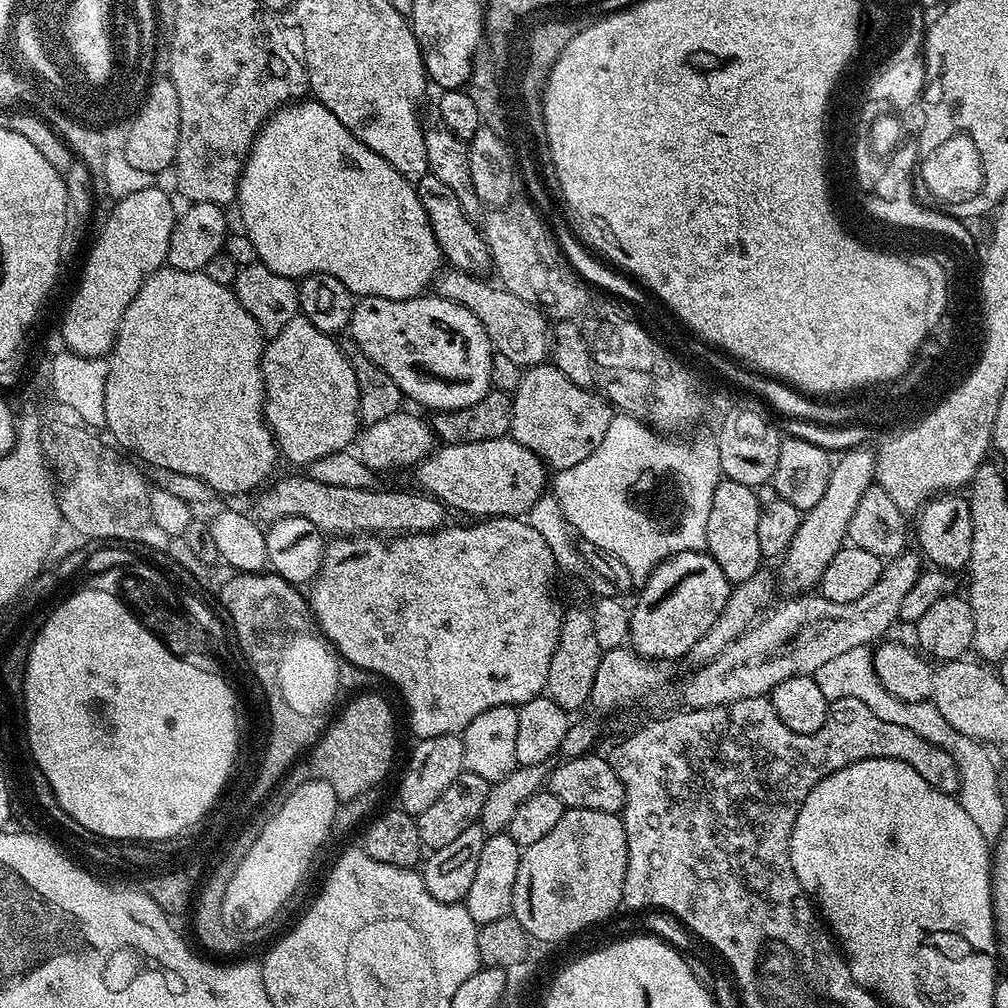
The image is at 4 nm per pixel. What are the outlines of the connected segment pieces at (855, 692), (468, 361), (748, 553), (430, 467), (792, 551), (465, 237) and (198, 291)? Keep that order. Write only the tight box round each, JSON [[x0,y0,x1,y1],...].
[[814,646,1006,842],[350,294,494,414],[706,478,762,585],[415,438,550,518],[778,447,876,594],[414,174,493,277],[104,266,278,496]]

